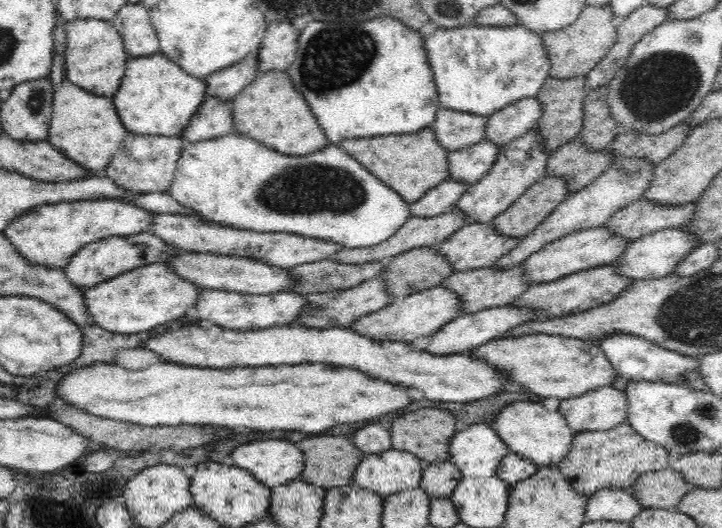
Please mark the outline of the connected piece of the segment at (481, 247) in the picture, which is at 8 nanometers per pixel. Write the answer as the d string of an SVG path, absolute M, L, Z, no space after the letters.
M469 222L464 228L460 228L458 232L454 232L448 240L444 240L436 251L444 255L452 263L454 272L469 271L486 267L493 268L494 264L502 256L506 256L506 254L514 250L519 242L520 239L518 237L504 236L498 233L496 227L494 227L494 223Z

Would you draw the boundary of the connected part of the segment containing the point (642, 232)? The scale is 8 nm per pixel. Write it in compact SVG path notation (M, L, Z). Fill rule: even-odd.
M648 199L636 200L618 210L606 222L608 231L634 241L670 227L684 227L692 219L696 201L681 205L656 203Z

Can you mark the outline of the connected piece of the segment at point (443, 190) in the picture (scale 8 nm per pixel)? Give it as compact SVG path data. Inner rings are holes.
M447 178L438 186L425 192L424 196L410 205L410 216L431 217L445 213L452 207L456 207L456 202L460 196L468 190L469 184Z

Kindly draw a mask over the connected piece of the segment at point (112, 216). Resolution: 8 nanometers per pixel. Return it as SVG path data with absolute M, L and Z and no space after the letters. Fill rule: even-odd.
M94 198L94 200L62 201L41 204L16 215L2 231L4 236L30 264L63 270L70 258L90 242L110 236L128 236L151 230L155 216L145 208L138 208L129 200Z

